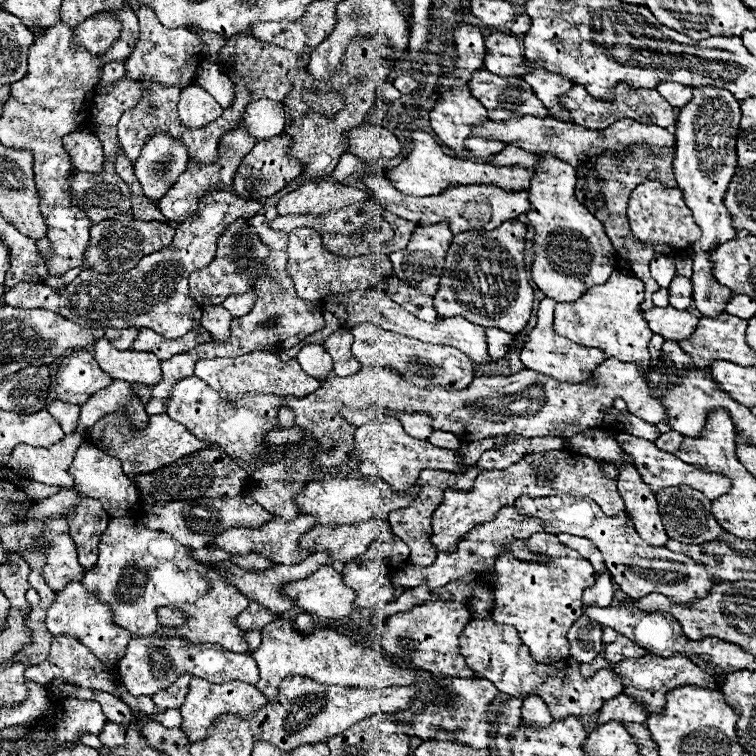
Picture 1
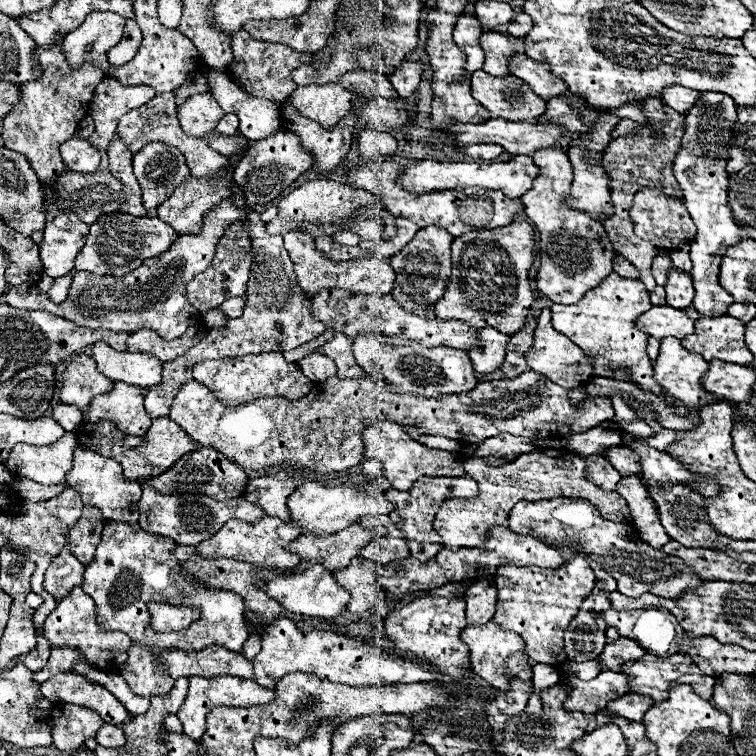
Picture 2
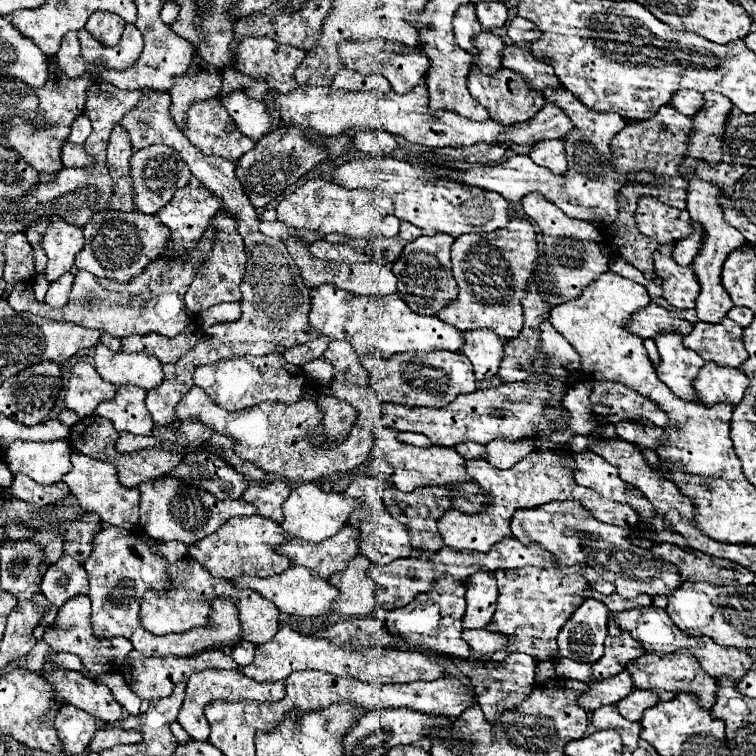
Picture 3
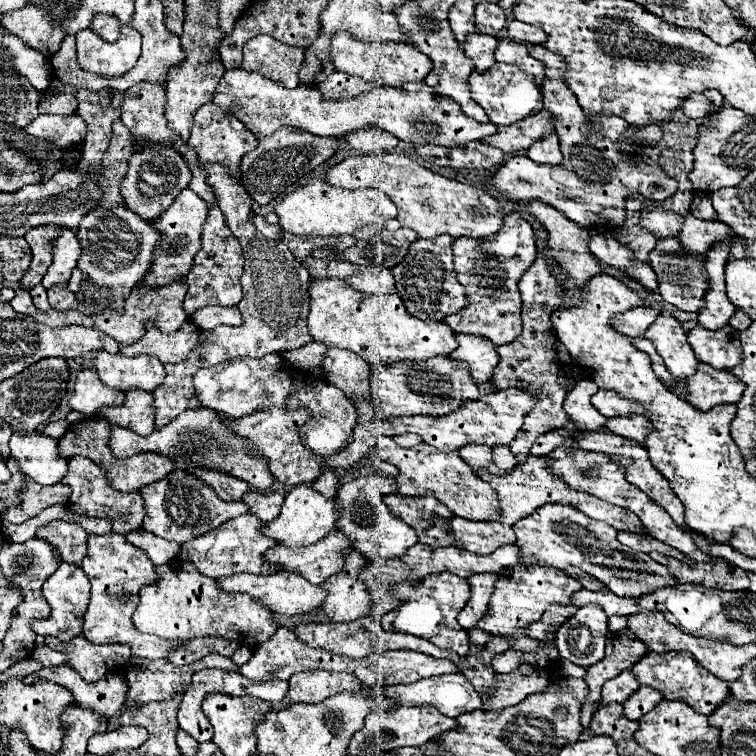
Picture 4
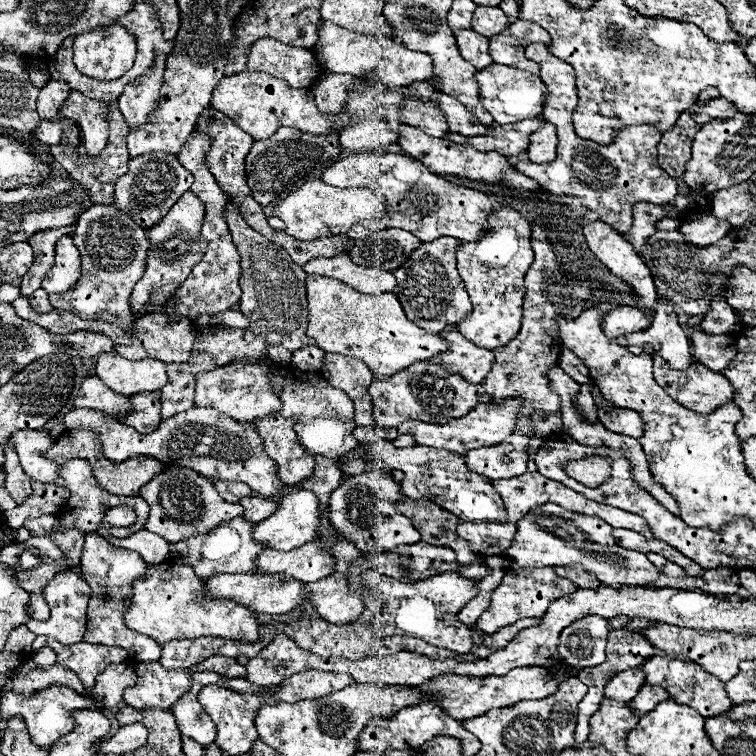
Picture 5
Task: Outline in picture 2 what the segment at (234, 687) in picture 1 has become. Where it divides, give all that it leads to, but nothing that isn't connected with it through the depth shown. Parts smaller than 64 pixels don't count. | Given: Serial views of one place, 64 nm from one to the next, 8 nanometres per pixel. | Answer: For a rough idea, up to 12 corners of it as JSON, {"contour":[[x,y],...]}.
{"contour":[[192,676],[178,710],[184,734],[200,740],[216,706],[258,706],[275,688],[254,680]]}

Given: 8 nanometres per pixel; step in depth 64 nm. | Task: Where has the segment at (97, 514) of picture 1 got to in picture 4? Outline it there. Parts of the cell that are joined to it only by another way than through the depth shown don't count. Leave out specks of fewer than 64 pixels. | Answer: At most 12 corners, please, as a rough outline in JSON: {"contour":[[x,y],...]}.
{"contour":[[55,520],[36,537],[58,546],[62,560],[84,560],[88,532],[78,523]]}

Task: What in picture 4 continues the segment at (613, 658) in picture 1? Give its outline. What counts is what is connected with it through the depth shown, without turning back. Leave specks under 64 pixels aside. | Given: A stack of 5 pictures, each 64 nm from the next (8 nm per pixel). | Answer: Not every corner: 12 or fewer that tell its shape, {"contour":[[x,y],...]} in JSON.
{"contour":[[628,629],[607,638],[604,660],[588,666],[590,694],[582,726],[590,724],[602,684],[624,672],[648,648]]}

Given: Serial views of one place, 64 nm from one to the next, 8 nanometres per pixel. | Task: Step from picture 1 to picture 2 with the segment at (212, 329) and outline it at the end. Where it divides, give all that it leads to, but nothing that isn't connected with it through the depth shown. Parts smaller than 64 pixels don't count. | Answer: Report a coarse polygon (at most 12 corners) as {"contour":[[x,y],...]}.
{"contour":[[216,308],[202,314],[206,328],[224,328],[228,318]]}

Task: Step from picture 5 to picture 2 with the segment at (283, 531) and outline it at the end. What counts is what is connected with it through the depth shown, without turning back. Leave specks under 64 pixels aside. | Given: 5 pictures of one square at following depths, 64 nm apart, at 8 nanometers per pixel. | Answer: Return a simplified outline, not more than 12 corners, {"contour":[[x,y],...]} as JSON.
{"contour":[[304,482],[290,518],[316,536],[390,514],[384,492]]}

